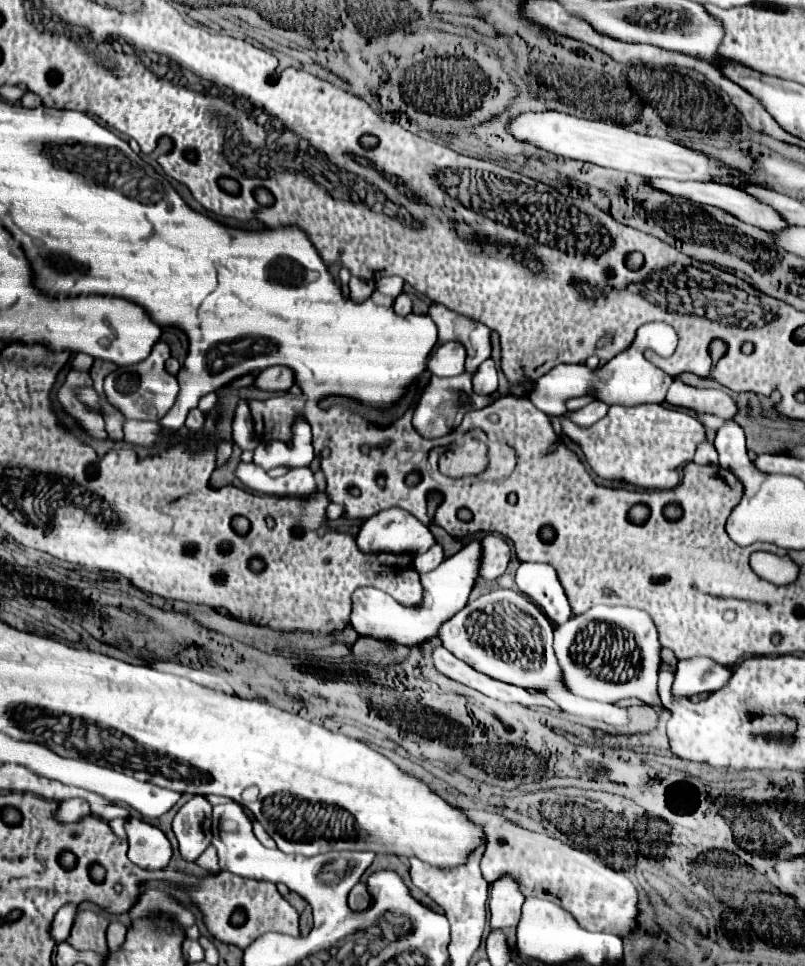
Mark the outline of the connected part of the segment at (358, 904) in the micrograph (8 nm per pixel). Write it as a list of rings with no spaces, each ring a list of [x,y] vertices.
[[[357,884],[357,886],[349,892],[349,906],[351,906],[351,910],[361,912],[363,908],[369,908],[369,904],[371,904],[371,896],[369,896],[365,884]]]

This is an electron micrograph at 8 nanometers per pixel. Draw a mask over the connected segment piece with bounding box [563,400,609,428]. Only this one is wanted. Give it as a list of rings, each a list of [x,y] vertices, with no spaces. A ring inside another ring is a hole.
[[[593,400],[591,404],[587,404],[587,406],[583,408],[583,412],[579,412],[579,410],[575,410],[575,412],[565,412],[565,414],[563,414],[563,418],[567,418],[567,420],[575,422],[577,426],[587,428],[587,426],[595,424],[597,420],[601,420],[601,418],[607,414],[607,410],[609,410],[609,406],[607,406],[605,402]]]

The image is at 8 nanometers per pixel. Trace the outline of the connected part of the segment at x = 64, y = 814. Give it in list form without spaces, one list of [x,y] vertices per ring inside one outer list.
[[[67,798],[67,800],[59,802],[59,808],[55,810],[55,820],[59,824],[77,824],[83,818],[87,818],[89,814],[91,814],[89,802],[81,800],[81,798]]]

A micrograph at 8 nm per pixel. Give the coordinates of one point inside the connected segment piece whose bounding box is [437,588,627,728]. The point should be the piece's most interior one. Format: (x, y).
(517, 649)

